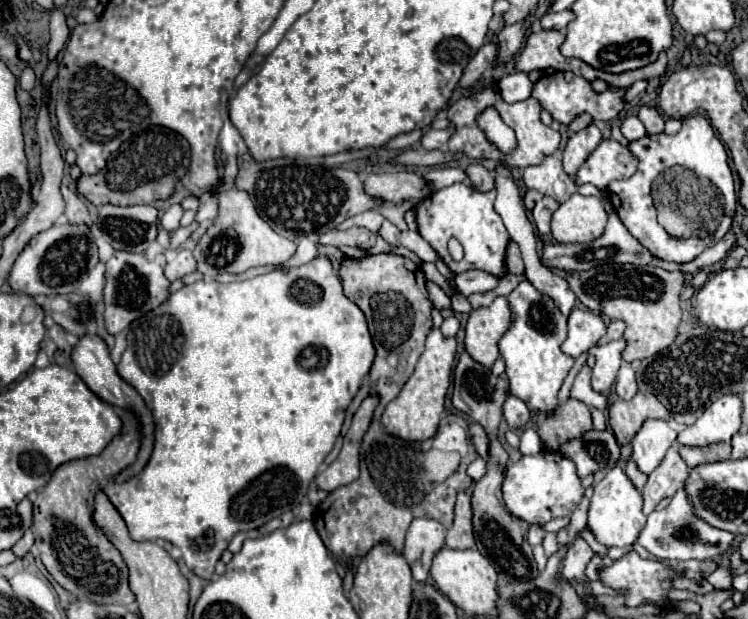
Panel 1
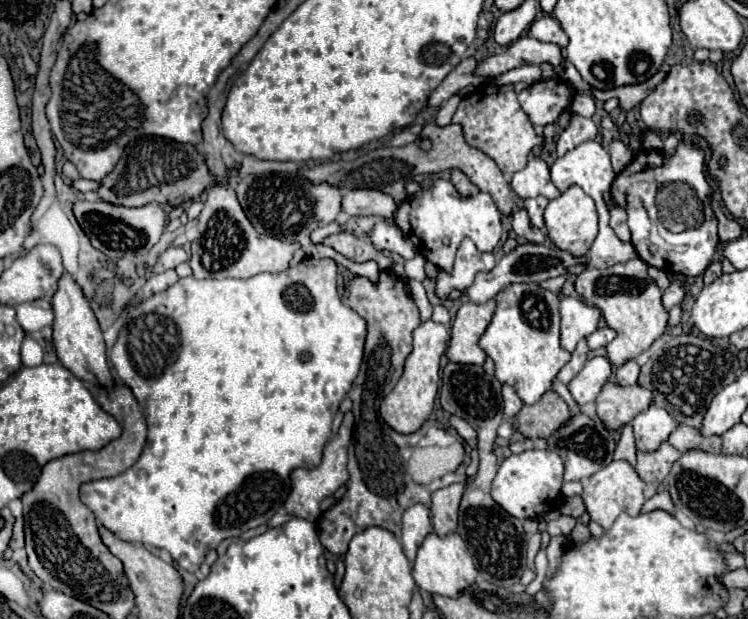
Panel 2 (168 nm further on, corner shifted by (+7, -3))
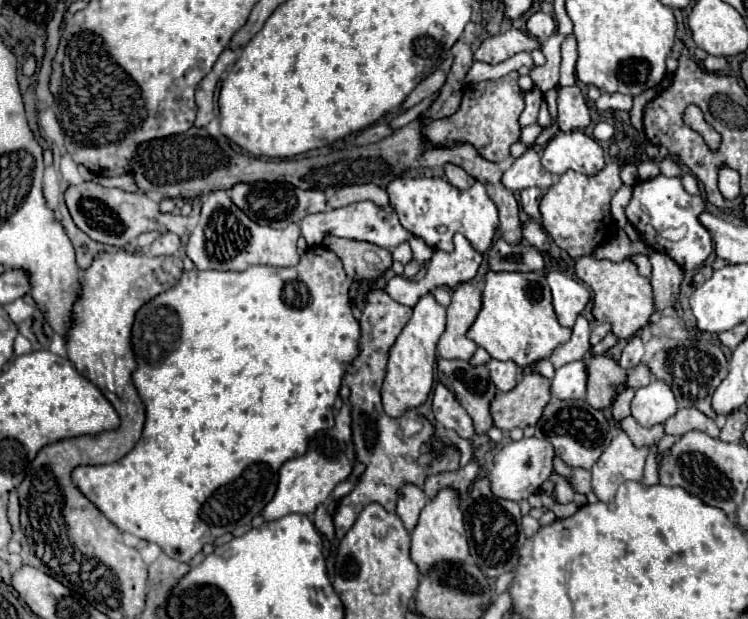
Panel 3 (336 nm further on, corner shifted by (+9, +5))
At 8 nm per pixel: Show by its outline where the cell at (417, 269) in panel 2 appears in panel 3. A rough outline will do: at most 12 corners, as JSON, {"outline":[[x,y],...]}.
{"outline":[[405,242],[393,250],[393,260],[409,264],[413,250]]}

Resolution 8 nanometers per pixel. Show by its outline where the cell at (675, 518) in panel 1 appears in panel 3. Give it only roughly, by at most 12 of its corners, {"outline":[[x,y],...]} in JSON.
{"outline":[[651,450],[645,464],[643,484],[657,484],[657,462]]}

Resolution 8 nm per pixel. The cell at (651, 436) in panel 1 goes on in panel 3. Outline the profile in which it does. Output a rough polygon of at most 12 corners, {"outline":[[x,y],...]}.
{"outline":[[659,380],[635,390],[631,416],[653,428],[675,416],[671,388]]}

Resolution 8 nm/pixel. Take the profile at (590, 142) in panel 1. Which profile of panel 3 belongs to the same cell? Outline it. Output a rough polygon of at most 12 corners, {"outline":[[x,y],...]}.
{"outline":[[579,86],[559,88],[559,130],[589,126]]}

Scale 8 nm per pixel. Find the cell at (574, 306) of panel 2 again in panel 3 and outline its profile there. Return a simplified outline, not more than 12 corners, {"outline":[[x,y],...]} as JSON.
{"outline":[[547,274],[559,324],[573,328],[591,298],[579,280]]}

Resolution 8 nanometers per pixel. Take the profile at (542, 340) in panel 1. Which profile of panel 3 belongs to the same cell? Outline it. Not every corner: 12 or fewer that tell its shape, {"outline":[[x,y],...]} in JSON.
{"outline":[[487,272],[467,336],[523,370],[571,330],[543,272]]}

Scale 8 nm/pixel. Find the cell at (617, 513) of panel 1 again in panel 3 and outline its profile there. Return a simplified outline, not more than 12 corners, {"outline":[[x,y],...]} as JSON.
{"outline":[[625,432],[591,468],[591,486],[611,504],[623,480],[641,482],[647,448]]}

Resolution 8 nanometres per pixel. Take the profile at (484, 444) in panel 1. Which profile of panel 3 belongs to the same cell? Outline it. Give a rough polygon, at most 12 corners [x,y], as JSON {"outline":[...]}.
{"outline":[[441,384],[433,414],[443,428],[473,438],[471,416]]}

